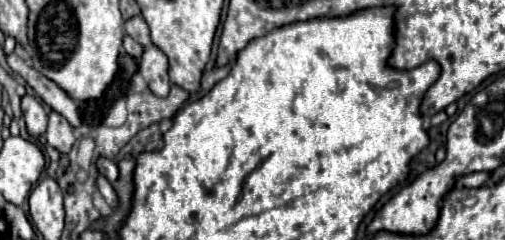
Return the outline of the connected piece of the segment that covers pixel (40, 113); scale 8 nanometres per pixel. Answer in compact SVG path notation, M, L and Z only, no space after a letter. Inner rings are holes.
M25 95L21 99L21 109L23 109L23 117L25 117L25 127L27 127L27 133L31 137L39 137L47 131L47 111L43 107L41 101L37 101L35 97L31 95Z

